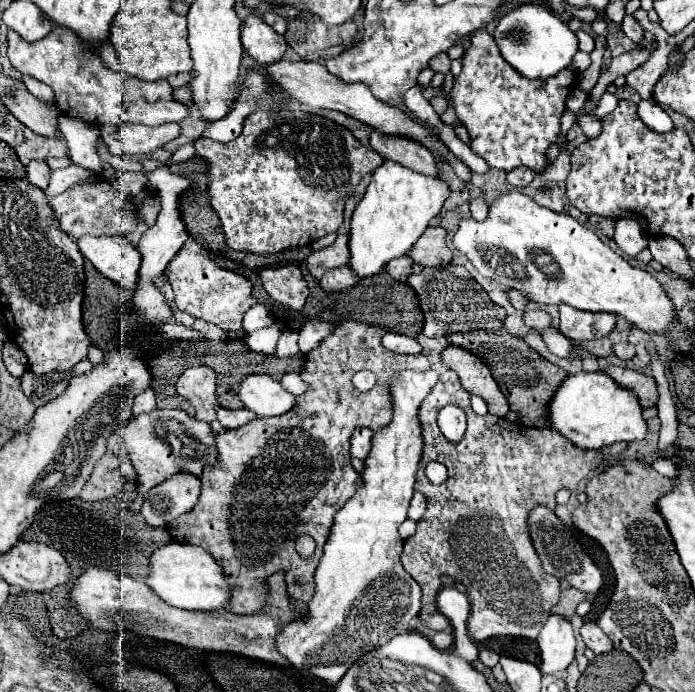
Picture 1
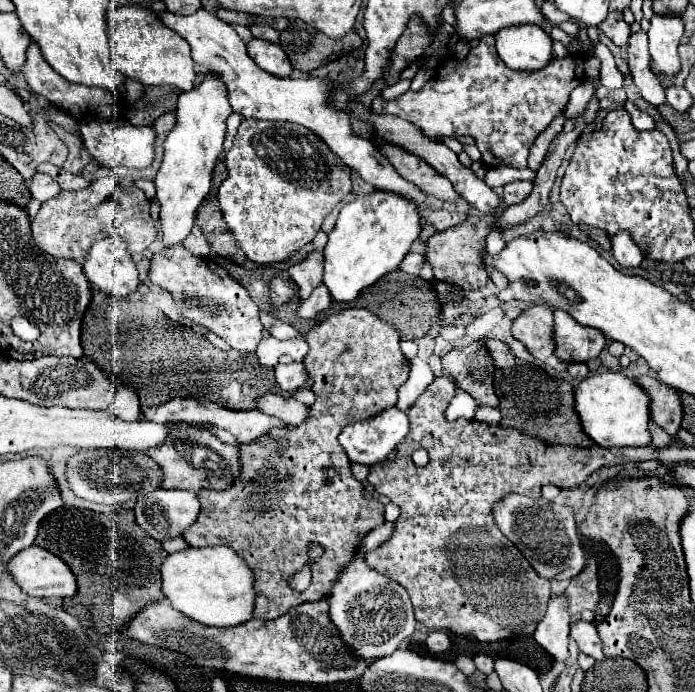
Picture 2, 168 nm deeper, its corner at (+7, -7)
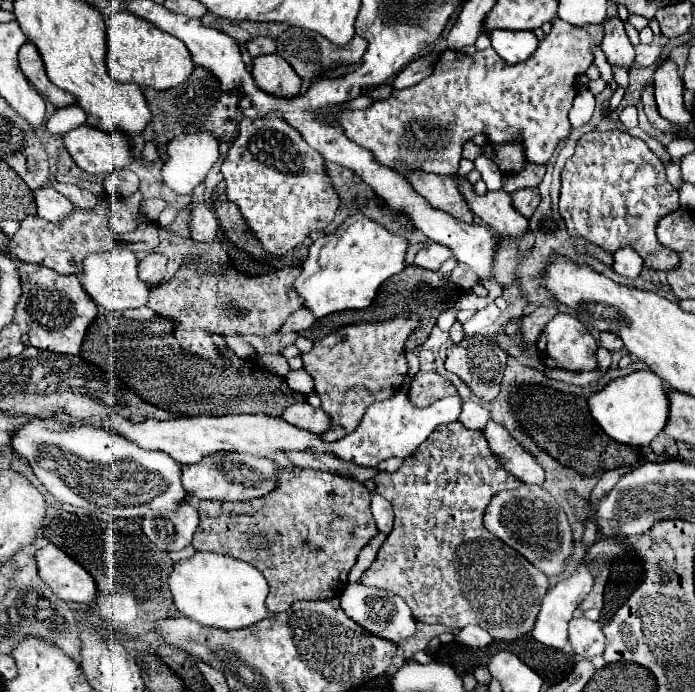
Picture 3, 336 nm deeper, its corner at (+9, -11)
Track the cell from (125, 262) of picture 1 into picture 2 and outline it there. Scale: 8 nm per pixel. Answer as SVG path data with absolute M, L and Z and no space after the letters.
M119 235L93 243L85 257L83 273L93 289L99 289L115 299L125 299L139 287L137 267Z

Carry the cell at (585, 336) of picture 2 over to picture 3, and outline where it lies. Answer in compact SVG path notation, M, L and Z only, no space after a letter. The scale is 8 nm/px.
M557 313L541 333L537 343L539 357L547 367L559 367L569 371L593 371L597 369L597 343L587 327L569 313Z

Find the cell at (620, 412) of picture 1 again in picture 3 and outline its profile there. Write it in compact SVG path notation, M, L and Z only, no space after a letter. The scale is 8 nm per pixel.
M637 371L625 377L617 377L587 399L591 417L595 419L595 423L599 423L603 433L607 433L617 443L631 447L647 447L667 423L669 401L663 389L663 381L651 371Z

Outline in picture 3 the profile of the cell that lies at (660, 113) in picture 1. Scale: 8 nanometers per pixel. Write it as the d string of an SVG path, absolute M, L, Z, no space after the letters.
M625 107L625 109L619 113L619 119L621 119L621 123L623 123L627 129L637 127L637 109L635 109L635 107Z

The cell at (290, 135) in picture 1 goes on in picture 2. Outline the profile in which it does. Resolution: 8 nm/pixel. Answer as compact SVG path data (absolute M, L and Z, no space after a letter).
M243 119L235 143L227 153L229 177L219 187L219 203L223 217L239 241L243 253L263 265L285 261L293 251L313 241L329 211L351 193L351 169L329 151L307 127L285 121Z

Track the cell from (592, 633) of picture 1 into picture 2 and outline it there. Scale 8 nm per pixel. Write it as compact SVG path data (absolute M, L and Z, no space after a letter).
M577 619L571 625L571 637L577 641L579 649L583 653L591 655L595 661L603 661L605 659L605 655L601 651L601 639L599 639L599 633L597 633L597 629L595 629L593 623Z

